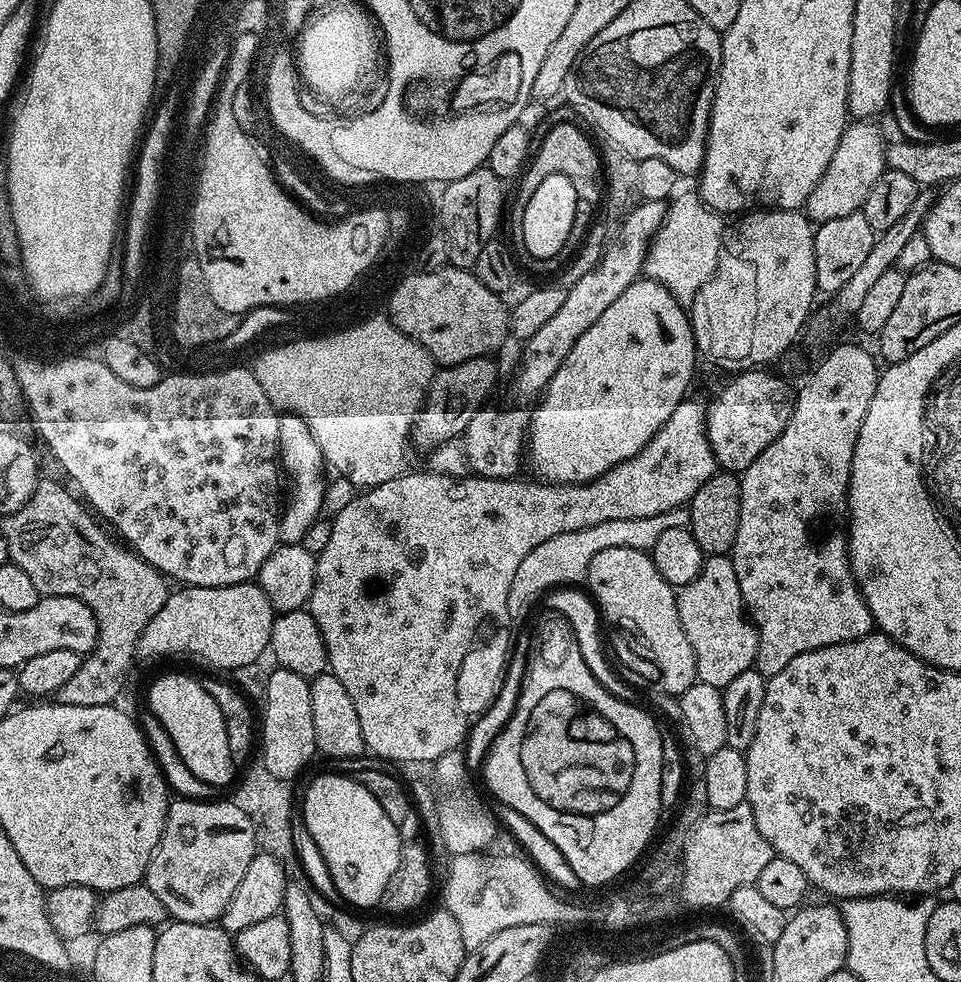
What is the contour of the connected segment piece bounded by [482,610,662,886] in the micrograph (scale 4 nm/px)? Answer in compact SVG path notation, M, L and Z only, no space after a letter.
M549 610L542 612L540 621L536 624L536 630L534 629L534 651L531 653L528 667L525 670L520 697L516 699L516 709L512 712L504 729L497 734L495 742L488 749L488 755L484 759L482 765L484 784L488 787L489 794L494 799L500 800L496 802L524 815L550 842L555 844L570 864L571 869L574 870L581 885L608 884L615 876L622 875L640 855L641 857L645 855L644 847L647 846L648 839L655 834L656 823L662 815L660 806L660 791L662 790L662 738L660 733L662 728L661 725L658 726L652 721L651 711L650 713L643 712L643 707L639 703L628 704L626 701L619 700L599 684L598 678L590 672L585 659L582 658L570 622L561 613Z

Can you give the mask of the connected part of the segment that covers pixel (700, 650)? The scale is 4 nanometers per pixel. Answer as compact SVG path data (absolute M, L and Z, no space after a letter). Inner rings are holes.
M731 555L707 557L698 578L677 591L676 605L682 630L686 630L686 638L694 650L699 683L723 690L738 674L755 665L758 634L755 623L746 618L746 605Z

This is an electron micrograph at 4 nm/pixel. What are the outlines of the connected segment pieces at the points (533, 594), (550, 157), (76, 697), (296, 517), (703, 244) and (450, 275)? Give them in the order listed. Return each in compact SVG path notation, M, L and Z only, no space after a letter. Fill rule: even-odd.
M675 508L673 512L654 514L650 518L614 518L614 522L602 522L599 526L590 526L586 530L570 530L570 534L558 534L558 538L549 538L542 546L534 546L522 566L514 573L514 583L510 585L508 599L508 620L520 620L536 604L536 599L559 589L561 586L576 586L588 575L588 567L594 554L602 550L629 548L639 552L651 553L654 542L671 528L689 527L689 509ZM580 580L580 583L578 583Z
M579 123L576 124L556 124L545 134L541 144L539 141L534 155L529 159L522 173L528 177L528 180L523 176L520 176L518 180L524 186L524 192L516 192L520 195L520 200L530 202L528 192L534 192L532 188L538 190L536 184L540 184L545 178L550 178L550 174L566 174L566 178L570 178L571 184L574 185L579 199L585 199L595 206L601 203L602 156L598 148L596 152L591 138L583 132L585 129Z
M48 478L41 479L30 502L26 502L26 506L22 506L22 510L18 510L14 515L3 517L2 535L6 538L9 561L22 566L23 572L34 581L34 587L40 591L41 597L69 596L86 602L100 627L96 644L91 652L81 659L74 678L70 678L70 682L66 682L66 686L56 692L55 699L70 706L115 705L119 701L116 699L119 698L120 691L124 688L124 679L132 668L132 659L137 659L142 630L168 601L170 584L157 568L147 564L115 535L108 536L109 529L75 495L73 496L62 485L55 484Z
M284 414L280 418L280 458L283 475L292 483L292 489L287 489L286 503L283 505L280 513L280 539L285 544L299 544L303 541L306 530L314 526L316 520L321 519L324 508L324 470L326 463L322 450L319 449L318 442L302 417L295 414Z
M695 191L682 192L668 204L662 226L648 247L642 272L647 279L656 280L669 288L677 300L688 302L698 288L716 275L716 267L720 265L720 242L724 239L726 224L720 221L723 220L721 213L708 207Z
M445 266L442 268L434 268L431 270L419 270L414 273L412 276L406 277L404 280L401 280L396 285L396 288L391 294L390 301L390 310L386 313L387 319L392 321L392 324L400 331L402 334L406 334L412 340L417 340L421 346L426 349L429 354L432 355L433 361L437 365L447 366L449 364L457 364L458 362L466 362L470 358L475 356L492 356L496 354L496 351L504 344L504 339L509 339L510 333L508 330L508 318L510 315L509 309L504 308L504 304L497 293L491 292L486 286L482 286L482 282L478 282L478 278L474 275L469 269L466 268L454 268L451 266Z

